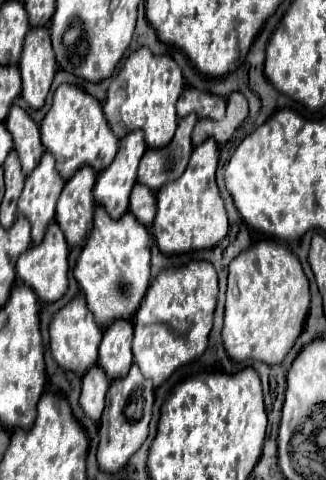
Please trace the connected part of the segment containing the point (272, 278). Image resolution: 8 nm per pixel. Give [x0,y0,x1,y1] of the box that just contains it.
[223,239,309,365]

